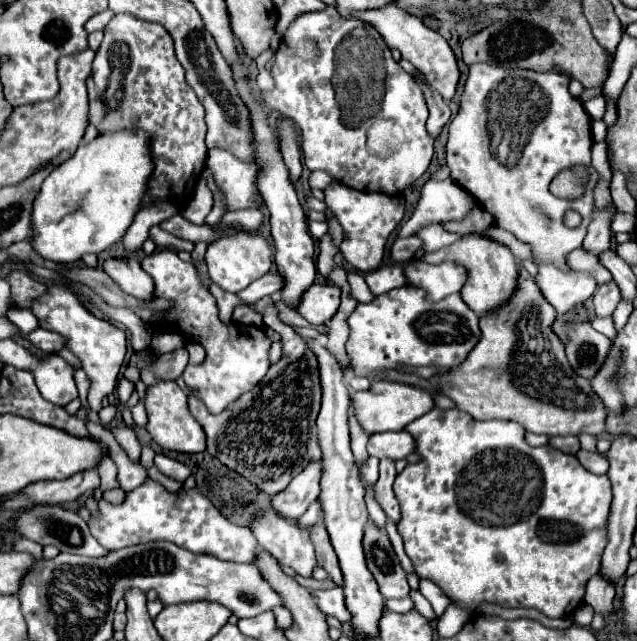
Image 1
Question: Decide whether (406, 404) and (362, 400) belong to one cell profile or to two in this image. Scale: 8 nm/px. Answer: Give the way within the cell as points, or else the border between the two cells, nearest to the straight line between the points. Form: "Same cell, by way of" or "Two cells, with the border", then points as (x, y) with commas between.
Same cell, by way of (384, 405)

